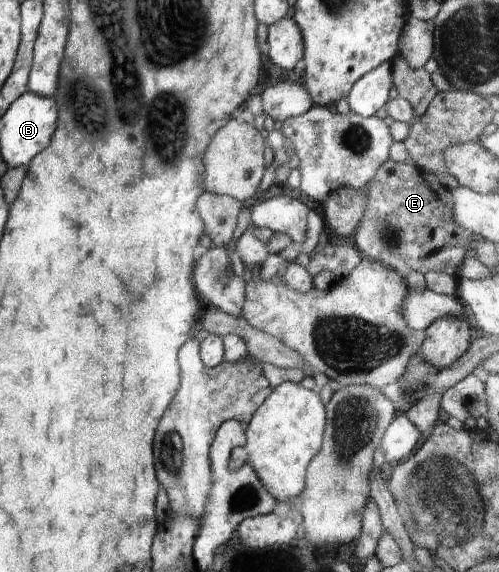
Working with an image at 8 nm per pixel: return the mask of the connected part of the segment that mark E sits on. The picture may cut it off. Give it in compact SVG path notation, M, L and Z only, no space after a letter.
M388 159L376 171L365 190L368 193L366 211L354 229L356 249L363 257L394 269L405 280L412 271L422 274L432 271L457 277L465 253L475 237L470 231L464 231L454 217L450 217L450 190L438 183L434 174Z

